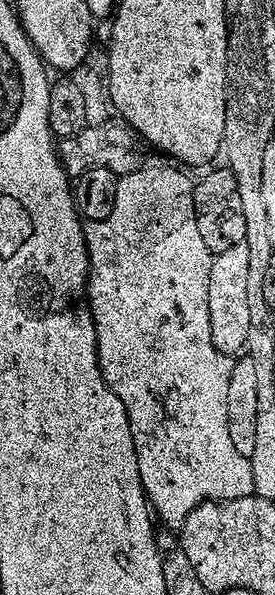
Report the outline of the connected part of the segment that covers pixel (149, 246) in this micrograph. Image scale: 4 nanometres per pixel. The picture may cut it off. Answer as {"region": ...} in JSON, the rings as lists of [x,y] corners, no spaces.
{"region":[[[140,166],[135,172],[120,175],[117,179],[117,195],[115,208],[109,218],[98,222],[89,222],[85,226],[85,243],[89,253],[89,285],[87,287],[87,304],[95,320],[97,333],[97,355],[99,366],[103,372],[103,380],[123,400],[123,408],[127,408],[127,420],[131,424],[131,436],[135,440],[135,456],[139,460],[139,480],[149,499],[152,513],[161,518],[166,527],[179,528],[183,520],[199,504],[204,502],[226,502],[235,497],[233,490],[233,461],[235,455],[231,448],[231,436],[227,432],[227,387],[231,381],[231,368],[234,359],[230,355],[219,352],[211,344],[211,316],[207,312],[207,284],[211,280],[211,264],[213,254],[203,244],[203,235],[199,232],[199,224],[195,220],[193,207],[194,179],[184,174],[184,169],[173,166]]]}

